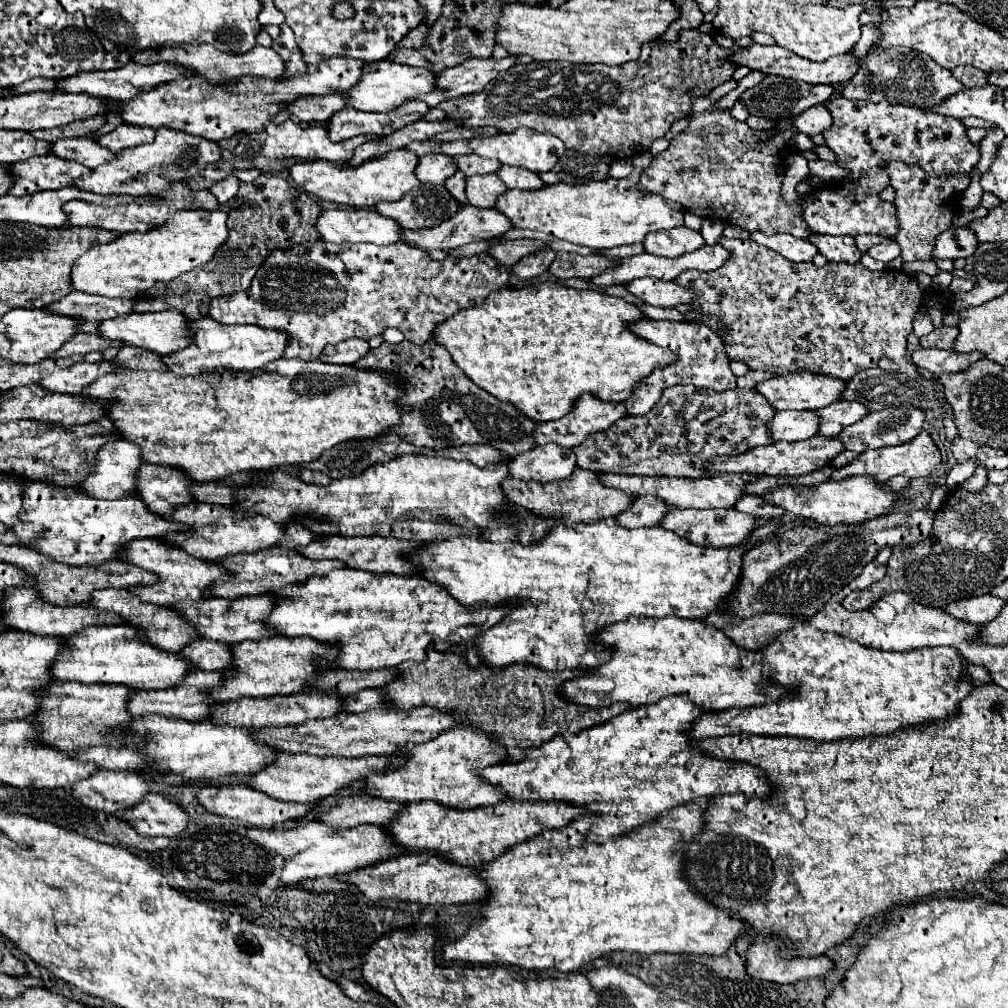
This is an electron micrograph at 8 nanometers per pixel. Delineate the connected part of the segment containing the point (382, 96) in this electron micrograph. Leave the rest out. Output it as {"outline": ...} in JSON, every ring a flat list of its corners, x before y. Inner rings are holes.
{"outline":[[382,59,378,63,368,63,362,69,358,83,340,95,346,99,346,105,356,111,390,111,390,107,398,107,398,103,404,103,406,99,414,99,420,93,430,93,430,87,434,87,434,77,436,75,430,71,396,65]]}

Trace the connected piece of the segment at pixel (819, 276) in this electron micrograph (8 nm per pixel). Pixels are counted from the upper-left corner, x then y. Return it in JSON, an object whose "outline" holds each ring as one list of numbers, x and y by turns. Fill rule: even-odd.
{"outline":[[722,235,718,245,730,251,730,257,722,267,708,273,684,271,676,283,688,287,696,295,696,299,688,303,690,311,684,313,684,321,702,323,700,315,716,317,722,325,718,337,724,341,724,351,730,359,742,361,754,371,768,371,772,375,810,371,850,381,858,371,876,367,880,357,888,357,898,363,902,375,920,375,918,369,906,361,906,337,912,333,914,313,922,305,930,307,938,303,934,289,928,289,926,293,914,277,902,271,870,271,862,263,826,263,824,267,816,267,814,263,794,263,752,239,728,239]]}

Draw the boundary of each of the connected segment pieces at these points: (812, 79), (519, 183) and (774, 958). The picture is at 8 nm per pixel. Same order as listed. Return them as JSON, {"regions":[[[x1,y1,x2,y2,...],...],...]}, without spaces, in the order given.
{"regions":[[[752,43,750,47,744,47,736,53,732,53,728,57,728,61,734,63,734,65,744,65,752,71,762,71,764,75,780,75,780,77,786,77,786,79,796,79,796,81,804,81,804,83,812,83,812,85,818,85,818,83,828,83,828,85,846,83,846,81,852,79,854,71,858,71,858,61,850,59,850,55,838,55,834,59,814,63,814,61,806,61,806,59,802,59,802,57,794,55,792,51,782,49,778,45,764,47,764,45,758,45,758,43]],[[502,165,496,175,498,175,498,177,502,179,502,183,504,183,506,187,510,187,510,189,530,189,530,191,532,191,532,189,544,187,542,179,540,179,536,173,532,173,532,171,528,171,528,169,522,169,522,167]],[[758,937,750,943,750,949,746,953,746,973,760,981,774,981,774,983,794,983,800,979,820,977,830,967,834,967,832,959,828,955,820,957,794,957,794,959,780,959,778,957,778,945,782,945,780,939,768,939]]]}

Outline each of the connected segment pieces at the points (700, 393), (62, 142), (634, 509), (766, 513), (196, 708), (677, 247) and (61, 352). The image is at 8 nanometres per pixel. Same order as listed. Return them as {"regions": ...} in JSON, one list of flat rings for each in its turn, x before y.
{"regions":[[[668,387,662,399,652,407,650,413,638,417,622,417,612,423,606,431,592,433,582,445,572,447,576,453,576,465,588,471,614,471,622,475,658,475,658,477,698,477,702,467,710,459,720,455,740,455,758,445,770,445,766,439,766,419,774,415,772,407,766,407,766,399,754,389,732,389,732,391,710,391,698,387]],[[80,137,80,139,58,139,50,143,50,153,66,159,66,161,76,161,86,165,88,169,98,167,110,159,114,159,114,153,108,151,106,147,98,145,94,139]],[[640,495,634,497,630,509,622,511,616,521,622,527,656,527,662,519,662,515,668,511,666,503,658,503,658,499,650,499,650,495]],[[746,495,746,497,738,499,738,503,734,503,734,509,748,513,756,519,780,519,784,515,782,509,778,509,770,503,764,503,764,499,758,495]],[[190,671,184,675,184,679,176,685,172,685,170,689,162,689,162,691,134,691,134,695,128,695,128,713,132,713,132,717,142,717,142,715,150,715,150,713,158,713,158,715,166,715,166,717,176,717,176,719,190,719,190,721,200,721,206,717,208,709,214,705,214,701,210,701,210,697,204,693,204,687,214,687,224,679,226,673,222,671]],[[688,227,650,233,644,239,644,251,646,253,668,257,668,259,690,253,702,245,704,245,704,239,700,237,700,231,694,231]],[[78,333,72,339,68,339,54,355,52,359,60,357,70,357,70,355,86,355,90,351,104,351,106,347,112,347,112,343,106,343,106,339,98,339,98,335,88,335,88,333]]]}

